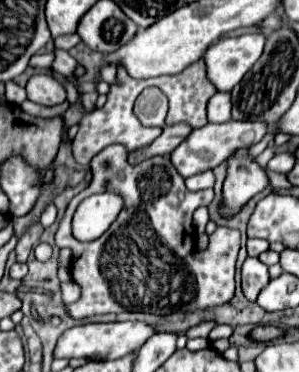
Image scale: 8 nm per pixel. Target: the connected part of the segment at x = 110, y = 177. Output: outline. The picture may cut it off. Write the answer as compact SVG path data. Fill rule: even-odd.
M110 145L92 161L92 181L70 203L54 235L58 247L72 251L72 279L80 285L80 299L66 305L72 319L84 319L104 313L142 311L156 315L170 315L174 311L206 309L210 305L224 305L234 295L234 263L240 245L230 245L228 257L222 261L202 261L194 241L192 213L200 205L210 205L214 191L188 191L184 177L178 177L168 157L150 157L138 165L126 161L126 151L120 145ZM114 191L122 193L126 209L118 221L98 241L80 243L70 233L76 207L92 193Z

